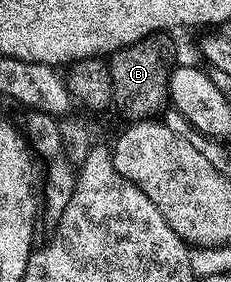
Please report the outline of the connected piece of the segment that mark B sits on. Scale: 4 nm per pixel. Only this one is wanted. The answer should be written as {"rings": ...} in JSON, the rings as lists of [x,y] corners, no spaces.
{"rings":[[[166,33],[149,35],[132,45],[120,48],[120,50],[109,56],[110,80],[112,81],[112,89],[114,90],[113,106],[115,108],[119,107],[127,115],[127,120],[141,121],[143,119],[154,119],[155,117],[161,116],[158,114],[161,113],[162,106],[167,106],[170,98],[170,74],[172,64],[175,62],[175,60],[173,61],[174,43],[170,38],[171,36]]]}

